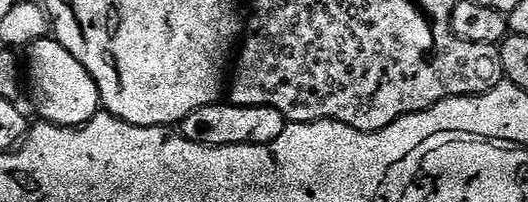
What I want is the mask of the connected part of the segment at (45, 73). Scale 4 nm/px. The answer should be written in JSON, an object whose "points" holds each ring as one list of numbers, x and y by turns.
{"points":[[45,37,29,46,28,75,32,77,34,95,38,101,39,115,43,120,60,127,81,127,99,114,101,99,92,76,61,42]]}

